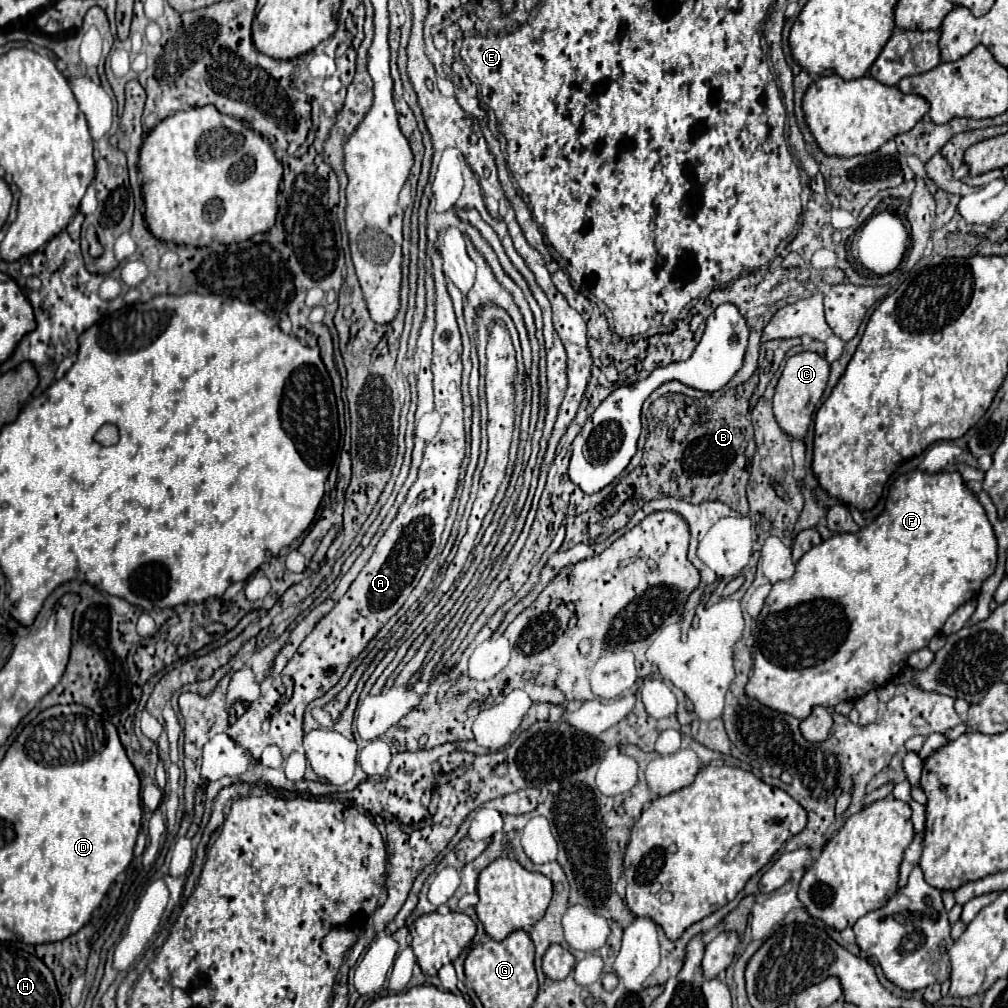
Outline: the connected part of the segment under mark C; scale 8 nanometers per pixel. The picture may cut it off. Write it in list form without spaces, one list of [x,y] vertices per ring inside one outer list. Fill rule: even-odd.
[[[801,352],[801,354],[795,354],[787,360],[785,370],[783,370],[783,374],[777,382],[777,388],[775,388],[773,414],[775,414],[779,428],[783,428],[783,432],[787,432],[789,440],[805,440],[807,428],[813,420],[815,406],[827,386],[827,378],[829,378],[829,364],[819,354]]]

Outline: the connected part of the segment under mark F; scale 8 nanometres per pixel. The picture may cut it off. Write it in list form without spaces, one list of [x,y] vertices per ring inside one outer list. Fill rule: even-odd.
[[[913,470],[913,472],[899,476],[889,488],[885,512],[873,524],[861,528],[855,534],[835,534],[835,536],[831,536],[829,540],[811,548],[811,552],[807,552],[797,562],[797,572],[795,572],[793,578],[773,584],[769,596],[767,596],[765,608],[763,608],[761,616],[757,618],[759,632],[757,632],[757,640],[755,640],[755,664],[753,664],[755,672],[751,674],[751,678],[745,686],[747,696],[759,700],[761,704],[769,706],[771,710],[791,714],[795,718],[805,720],[815,706],[833,708],[843,700],[853,702],[857,698],[863,698],[871,690],[879,690],[881,686],[885,686],[893,678],[897,678],[899,672],[903,672],[903,668],[907,666],[907,658],[913,652],[927,648],[929,640],[943,630],[943,624],[947,622],[947,618],[957,608],[961,608],[965,602],[973,600],[975,594],[981,592],[983,580],[987,580],[987,576],[991,576],[991,572],[995,572],[995,560],[997,560],[995,532],[993,532],[985,512],[983,512],[983,506],[979,504],[977,496],[965,486],[959,472],[929,474],[929,472],[923,472],[923,470]]]

